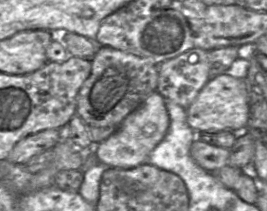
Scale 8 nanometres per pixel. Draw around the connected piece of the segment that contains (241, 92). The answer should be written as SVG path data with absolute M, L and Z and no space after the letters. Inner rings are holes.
M227 74L212 76L186 109L187 123L196 133L211 129L243 131L250 118L249 94L246 80Z

